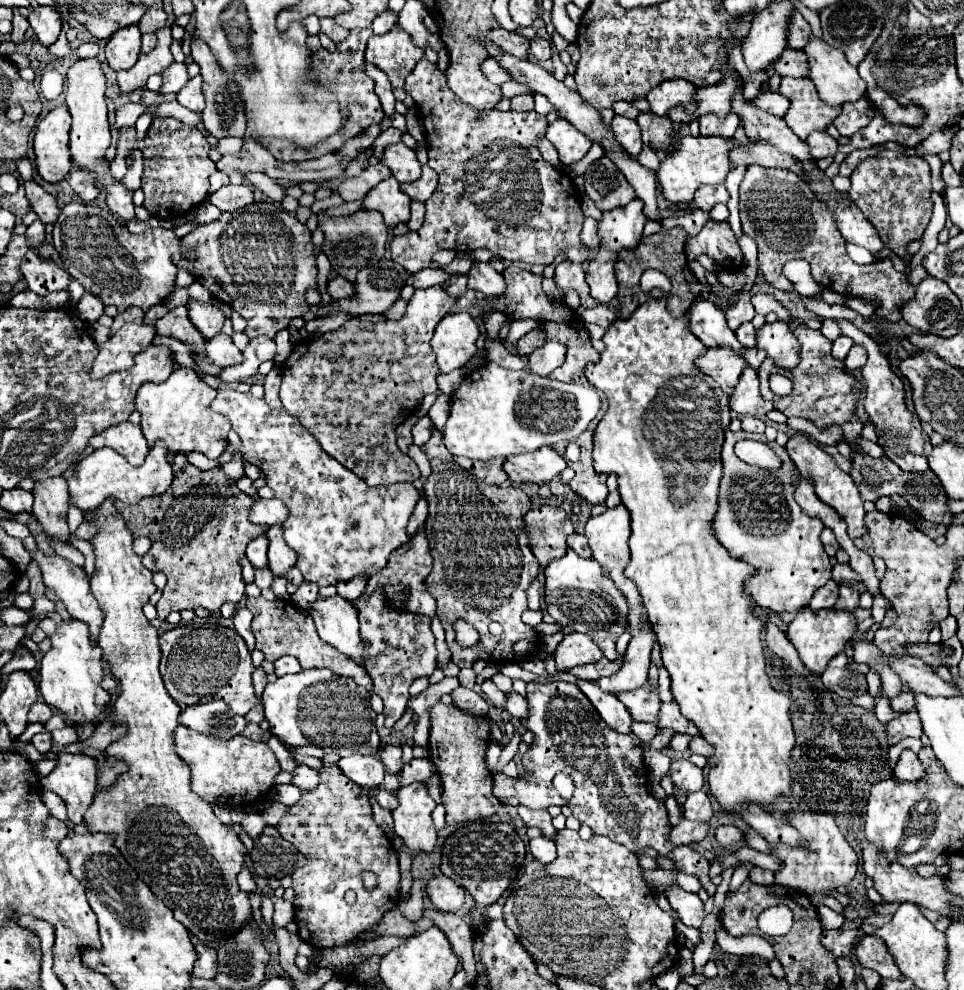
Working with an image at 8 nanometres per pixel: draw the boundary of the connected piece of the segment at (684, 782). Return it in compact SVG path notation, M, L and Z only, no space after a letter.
M674 760L670 764L668 776L672 778L674 786L684 788L686 792L696 792L696 790L702 790L702 786L704 786L702 768L694 766L690 760Z

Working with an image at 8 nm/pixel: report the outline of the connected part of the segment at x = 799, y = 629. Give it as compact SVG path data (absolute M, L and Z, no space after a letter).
M802 608L800 612L796 612L794 620L788 624L786 636L788 640L794 644L794 648L798 650L802 662L814 670L816 674L822 674L824 668L828 666L828 662L840 654L844 650L844 644L850 642L852 634L856 630L852 612L838 612L838 610L820 610L818 614L810 608Z

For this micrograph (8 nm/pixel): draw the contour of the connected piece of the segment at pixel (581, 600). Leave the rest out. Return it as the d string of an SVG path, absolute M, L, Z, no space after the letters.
M568 550L564 558L554 560L544 570L546 576L546 612L564 628L572 632L588 634L606 658L616 658L616 640L626 630L626 618L630 606L626 596L614 586L614 582L602 572L594 560L580 558L574 550Z

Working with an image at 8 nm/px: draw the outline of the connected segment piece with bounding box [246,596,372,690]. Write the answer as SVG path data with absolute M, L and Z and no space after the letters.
M262 596L260 598L248 598L246 608L254 614L252 632L256 636L256 648L260 648L264 652L264 656L266 656L264 660L276 662L278 658L288 654L288 656L298 658L302 668L330 668L334 674L348 676L356 684L364 686L366 690L372 690L372 678L368 676L368 672L364 672L364 668L360 668L358 664L350 662L344 654L340 654L338 650L334 650L332 646L322 642L318 632L316 632L314 622L312 622L312 616L306 614L304 610L298 610L288 600L268 602Z

